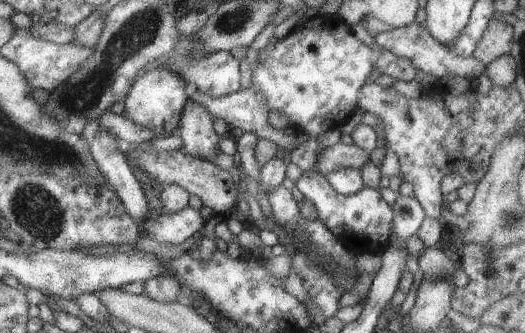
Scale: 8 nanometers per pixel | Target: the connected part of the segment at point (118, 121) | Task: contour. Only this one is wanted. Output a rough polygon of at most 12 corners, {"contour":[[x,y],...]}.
{"contour":[[105,111],[100,123],[124,145],[161,136],[123,115]]}

